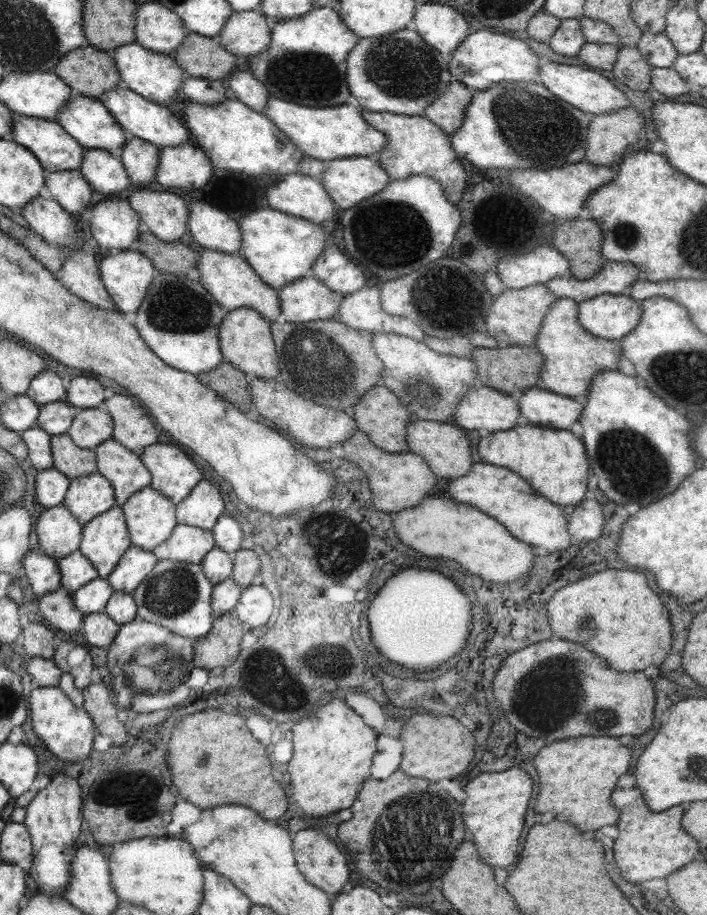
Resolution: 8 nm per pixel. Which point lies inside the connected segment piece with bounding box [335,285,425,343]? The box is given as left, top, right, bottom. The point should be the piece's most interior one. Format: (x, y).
(361, 310)

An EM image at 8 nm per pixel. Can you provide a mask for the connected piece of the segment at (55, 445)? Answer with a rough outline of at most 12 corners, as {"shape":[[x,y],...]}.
{"shape":[[50,435],[52,467],[68,479],[97,473],[93,450]]}

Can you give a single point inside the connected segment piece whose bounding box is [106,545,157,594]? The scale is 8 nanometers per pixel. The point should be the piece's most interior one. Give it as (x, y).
(135, 563)

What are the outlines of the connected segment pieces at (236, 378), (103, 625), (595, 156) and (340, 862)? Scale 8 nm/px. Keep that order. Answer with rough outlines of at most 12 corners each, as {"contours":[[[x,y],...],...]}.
{"contours":[[[223,362],[197,380],[237,408],[250,408],[249,377]],[[103,611],[82,615],[79,636],[108,646],[120,625]],[[626,107],[589,118],[584,162],[615,168],[643,117]],[[317,830],[293,834],[295,866],[334,895],[347,888],[341,846]]]}

